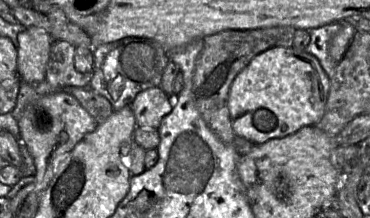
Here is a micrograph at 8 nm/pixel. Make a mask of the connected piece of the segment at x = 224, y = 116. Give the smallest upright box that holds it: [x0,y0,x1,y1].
[193,26,296,155]

